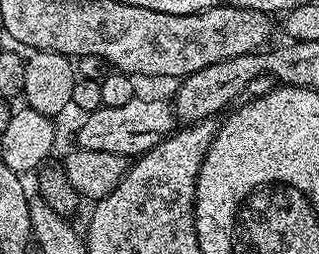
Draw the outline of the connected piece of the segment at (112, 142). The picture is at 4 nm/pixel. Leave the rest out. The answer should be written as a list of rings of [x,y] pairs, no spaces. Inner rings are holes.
[[[135,96],[128,104],[120,104],[120,108],[102,106],[95,114],[88,115],[86,123],[78,130],[77,145],[84,150],[112,152],[127,160],[134,160],[175,133],[174,122],[176,123],[176,111],[169,101]]]

